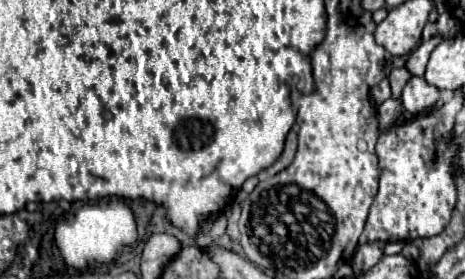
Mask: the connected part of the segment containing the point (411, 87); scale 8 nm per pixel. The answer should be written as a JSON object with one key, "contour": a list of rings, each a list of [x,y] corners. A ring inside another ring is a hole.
{"contour":[[[410,78],[402,90],[402,104],[412,114],[430,108],[438,98],[440,90],[436,86],[430,86],[424,78]]]}

